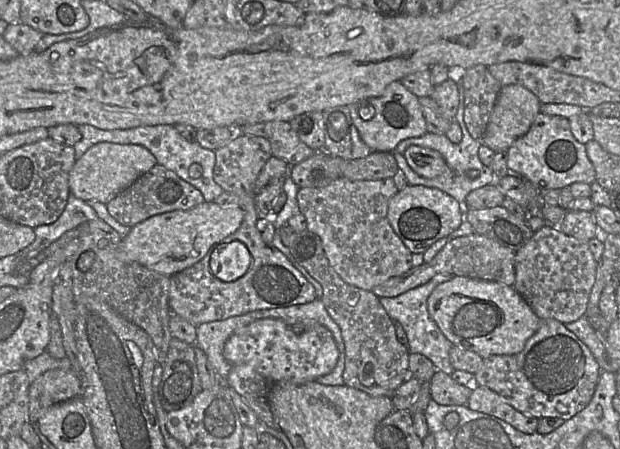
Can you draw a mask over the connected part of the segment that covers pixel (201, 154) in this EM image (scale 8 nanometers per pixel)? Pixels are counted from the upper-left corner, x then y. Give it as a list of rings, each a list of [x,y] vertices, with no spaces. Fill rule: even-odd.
[[[89,124],[76,125],[81,133],[81,139],[76,142],[73,147],[75,150],[76,159],[80,158],[88,148],[98,142],[112,142],[117,144],[138,144],[147,148],[156,158],[157,163],[163,165],[167,169],[175,172],[182,180],[188,182],[196,189],[198,189],[206,202],[215,202],[216,198],[223,193],[223,189],[214,181],[213,171],[216,161],[215,151],[202,147],[197,141],[190,142],[186,140],[181,134],[176,130],[174,125],[171,124],[158,124],[158,125],[147,125],[138,126],[129,129],[113,129],[113,130],[103,130],[94,127]],[[193,164],[200,164],[202,167],[202,174],[199,178],[193,178],[189,174],[189,167]]]

